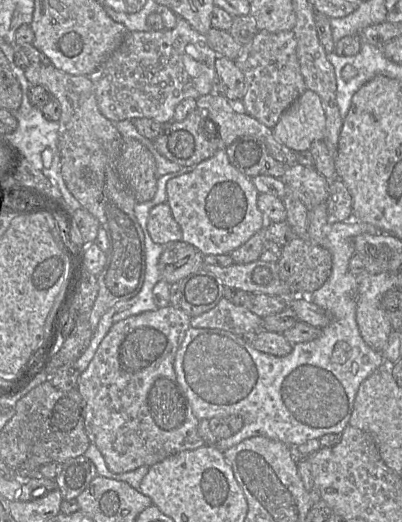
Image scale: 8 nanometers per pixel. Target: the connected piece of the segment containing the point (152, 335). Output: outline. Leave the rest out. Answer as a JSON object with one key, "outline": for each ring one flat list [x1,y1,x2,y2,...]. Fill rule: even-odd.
{"outline":[[168,305,158,308,154,311,146,311,141,314,130,316,126,319,116,322,108,331,101,341,94,357,90,361,88,367,79,374,77,389,84,400,84,427,91,443,95,444,104,457,108,469,115,473,121,474,133,471,141,466,152,466,161,462,165,458,186,450,194,450,205,445,198,433,199,421,193,414,190,403,179,385,174,370,174,359,176,352,182,343,186,331,191,327,191,317,181,308,175,308]]}

